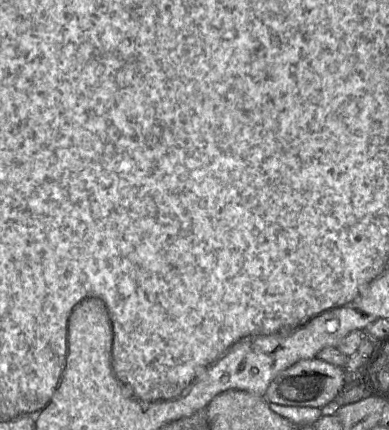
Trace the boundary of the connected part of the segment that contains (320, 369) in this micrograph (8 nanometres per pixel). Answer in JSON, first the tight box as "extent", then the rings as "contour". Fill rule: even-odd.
{"extent":[264,358,346,411],"contour":[[[318,358],[303,359],[280,372],[269,384],[264,398],[284,406],[316,407],[325,411],[346,384],[346,371]]]}

